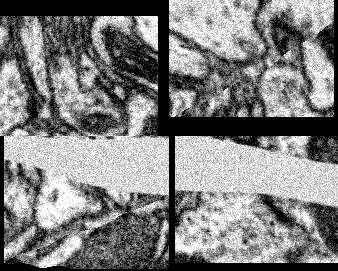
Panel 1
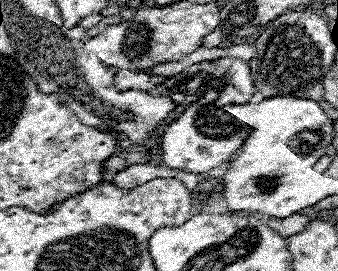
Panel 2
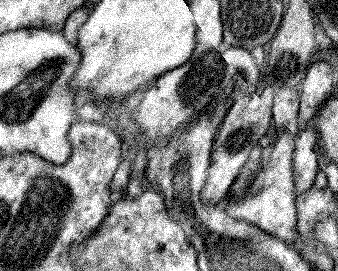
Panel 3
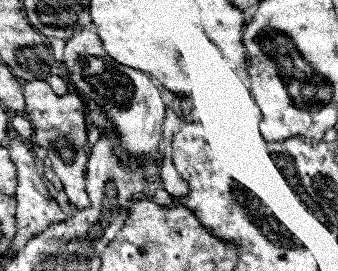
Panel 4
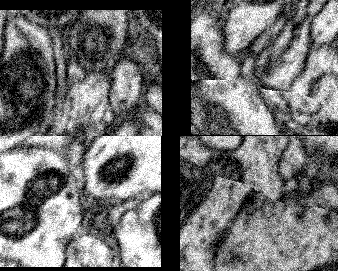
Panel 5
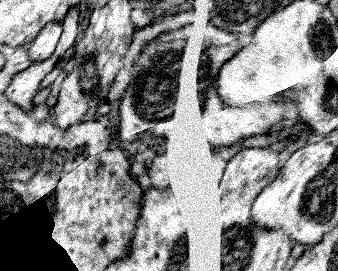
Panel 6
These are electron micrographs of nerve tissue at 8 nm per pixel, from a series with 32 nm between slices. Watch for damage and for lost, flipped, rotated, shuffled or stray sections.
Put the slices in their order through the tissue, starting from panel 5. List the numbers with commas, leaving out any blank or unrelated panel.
5, 6, 2, 4, 3, 1

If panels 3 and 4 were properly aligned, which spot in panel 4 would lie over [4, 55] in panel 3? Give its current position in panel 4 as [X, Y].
[317, 10]

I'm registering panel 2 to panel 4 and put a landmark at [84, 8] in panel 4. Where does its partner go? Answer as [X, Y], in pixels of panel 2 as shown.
[281, 91]

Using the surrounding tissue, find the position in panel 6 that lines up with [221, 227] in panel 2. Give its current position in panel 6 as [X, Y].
[320, 153]

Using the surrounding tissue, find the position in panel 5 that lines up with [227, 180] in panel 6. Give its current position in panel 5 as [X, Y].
[277, 150]

